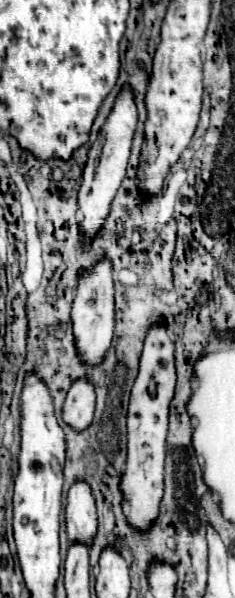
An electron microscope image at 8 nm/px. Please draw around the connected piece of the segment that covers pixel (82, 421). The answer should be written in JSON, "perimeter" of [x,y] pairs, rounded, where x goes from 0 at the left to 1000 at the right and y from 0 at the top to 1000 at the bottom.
{"perimeter":[[[323,635],[281,662],[281,672],[264,679],[264,699],[272,706],[315,716],[323,722],[366,719],[391,709],[400,699],[400,649],[366,635]]]}

